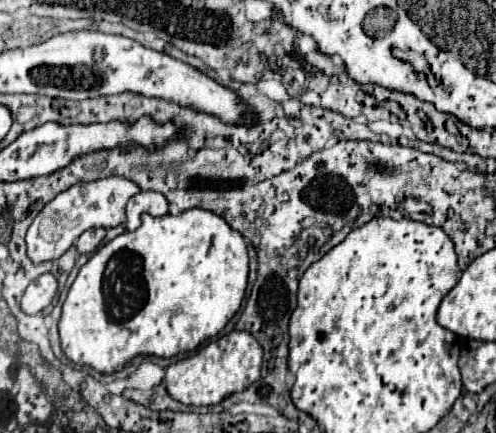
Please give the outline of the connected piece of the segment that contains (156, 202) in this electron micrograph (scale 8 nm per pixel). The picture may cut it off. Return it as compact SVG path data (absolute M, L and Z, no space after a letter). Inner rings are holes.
M155 191L137 193L127 203L127 221L125 221L127 231L135 231L141 225L141 213L149 213L153 217L167 215L169 203L161 193L155 193Z

